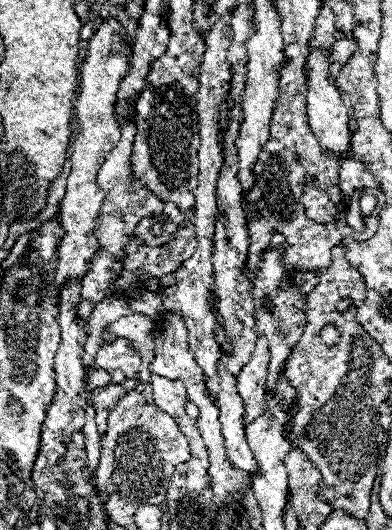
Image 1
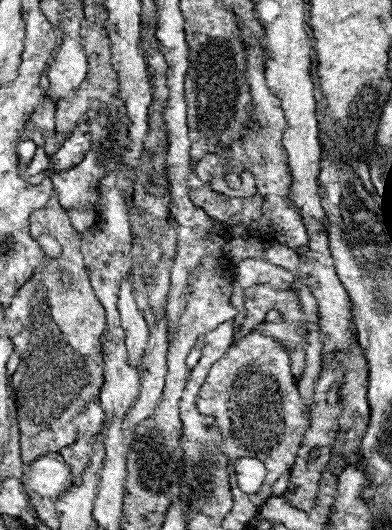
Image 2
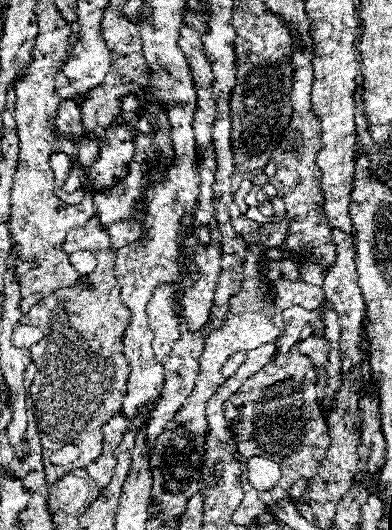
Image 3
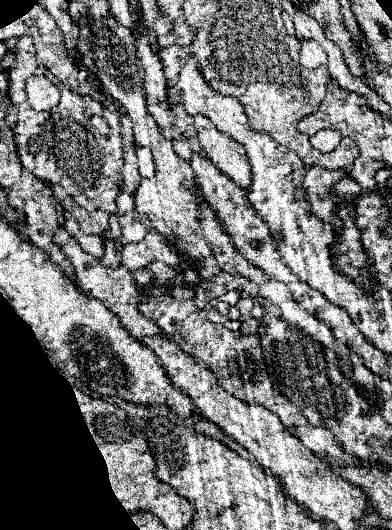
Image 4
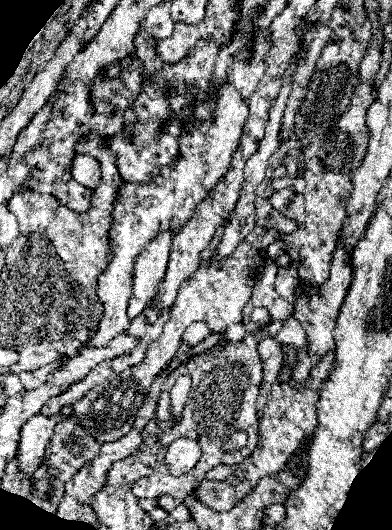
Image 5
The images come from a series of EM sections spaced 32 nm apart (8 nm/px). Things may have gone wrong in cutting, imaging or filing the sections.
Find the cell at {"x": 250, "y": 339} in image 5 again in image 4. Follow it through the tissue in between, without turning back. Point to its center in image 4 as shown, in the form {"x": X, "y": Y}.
{"x": 72, "y": 151}

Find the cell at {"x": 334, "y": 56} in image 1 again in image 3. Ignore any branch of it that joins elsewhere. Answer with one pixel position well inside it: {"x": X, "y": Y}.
{"x": 66, "y": 2}

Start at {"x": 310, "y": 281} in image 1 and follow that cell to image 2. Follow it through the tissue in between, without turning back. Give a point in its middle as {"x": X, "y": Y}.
{"x": 80, "y": 218}

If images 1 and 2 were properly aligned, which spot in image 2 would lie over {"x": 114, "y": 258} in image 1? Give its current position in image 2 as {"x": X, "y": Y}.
{"x": 274, "y": 207}

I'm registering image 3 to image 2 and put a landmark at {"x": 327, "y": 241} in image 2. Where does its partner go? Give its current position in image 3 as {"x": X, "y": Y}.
{"x": 355, "y": 256}

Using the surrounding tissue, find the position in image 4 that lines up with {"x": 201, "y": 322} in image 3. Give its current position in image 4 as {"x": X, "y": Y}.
{"x": 197, "y": 174}

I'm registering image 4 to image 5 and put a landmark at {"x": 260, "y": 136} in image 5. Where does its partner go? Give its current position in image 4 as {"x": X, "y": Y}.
{"x": 301, "y": 306}

